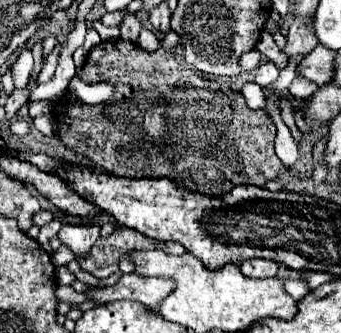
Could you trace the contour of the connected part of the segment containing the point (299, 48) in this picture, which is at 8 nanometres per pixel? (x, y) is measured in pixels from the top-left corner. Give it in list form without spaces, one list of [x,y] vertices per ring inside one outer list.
[[[295,19],[289,27],[287,33],[287,45],[283,49],[283,53],[287,57],[293,55],[307,55],[313,47],[317,47],[319,39],[315,35],[315,23],[311,19],[311,27],[303,27],[303,23],[299,23],[299,19]]]

